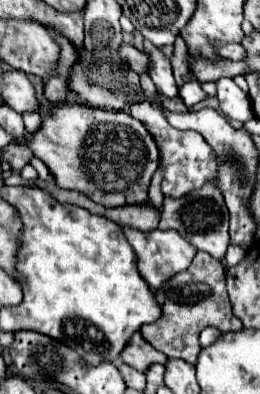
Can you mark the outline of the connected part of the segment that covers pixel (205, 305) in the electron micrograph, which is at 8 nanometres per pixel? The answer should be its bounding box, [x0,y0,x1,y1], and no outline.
[142,251,242,365]

